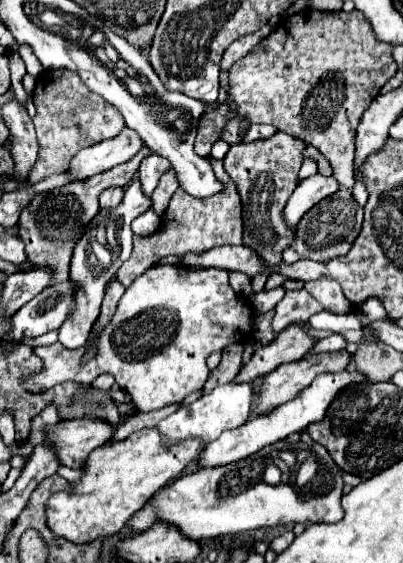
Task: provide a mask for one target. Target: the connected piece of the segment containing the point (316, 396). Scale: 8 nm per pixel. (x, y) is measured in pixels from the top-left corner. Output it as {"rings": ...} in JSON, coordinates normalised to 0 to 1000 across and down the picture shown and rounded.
{"rings":[[[856,657],[856,661],[841,661],[841,664],[792,664],[777,675],[777,682],[742,700],[742,707],[697,718],[682,732],[672,732],[663,739],[623,739],[598,760],[553,767],[538,782],[529,782],[529,789],[519,789],[519,796],[509,796],[509,803],[494,806],[489,828],[494,831],[558,828],[558,824],[603,817],[603,813],[643,803],[648,796],[658,796],[658,792],[667,792],[667,789],[677,789],[687,782],[712,778],[717,771],[752,767],[772,750],[801,746],[801,739],[811,732],[811,721],[836,707],[846,689],[871,686],[871,682],[896,682],[896,679],[911,679],[911,671],[891,657]]]}

